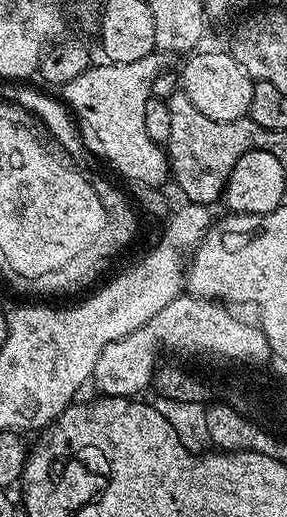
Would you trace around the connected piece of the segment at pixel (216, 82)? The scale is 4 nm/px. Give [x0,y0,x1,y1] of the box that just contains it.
[179,50,254,123]

